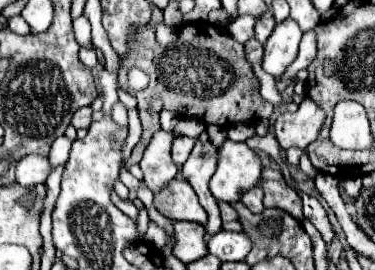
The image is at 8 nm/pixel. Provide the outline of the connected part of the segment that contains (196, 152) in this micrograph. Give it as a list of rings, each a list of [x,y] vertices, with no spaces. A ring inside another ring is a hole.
[[[195,140],[195,146],[191,150],[189,160],[183,164],[181,172],[187,178],[187,182],[193,186],[193,190],[199,196],[201,206],[209,214],[209,222],[205,226],[207,234],[215,234],[221,228],[221,218],[219,218],[219,206],[215,196],[209,192],[209,180],[217,168],[217,148],[207,140]]]

